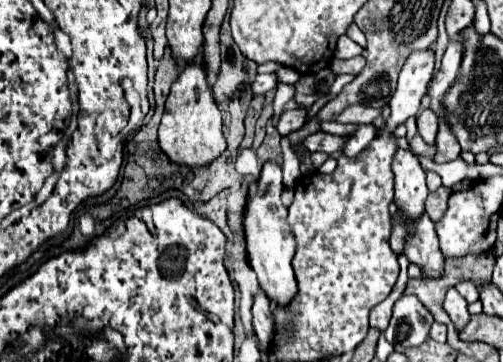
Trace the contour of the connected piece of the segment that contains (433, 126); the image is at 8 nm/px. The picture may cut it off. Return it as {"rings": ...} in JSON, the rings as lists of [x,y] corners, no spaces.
{"rings":[[[425,109],[421,115],[417,115],[417,131],[427,145],[435,143],[437,127],[439,127],[439,123],[437,123],[437,117],[431,109]]]}

